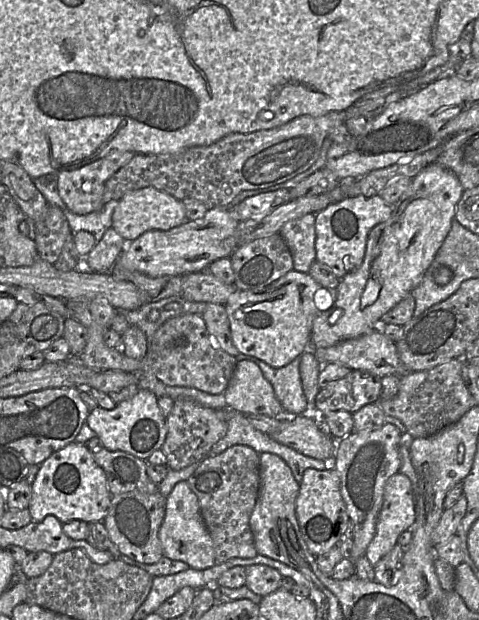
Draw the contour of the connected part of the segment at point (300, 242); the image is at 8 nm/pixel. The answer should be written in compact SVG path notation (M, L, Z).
M308 213L297 219L286 222L278 232L285 240L293 257L293 269L309 273L316 261L316 214Z

